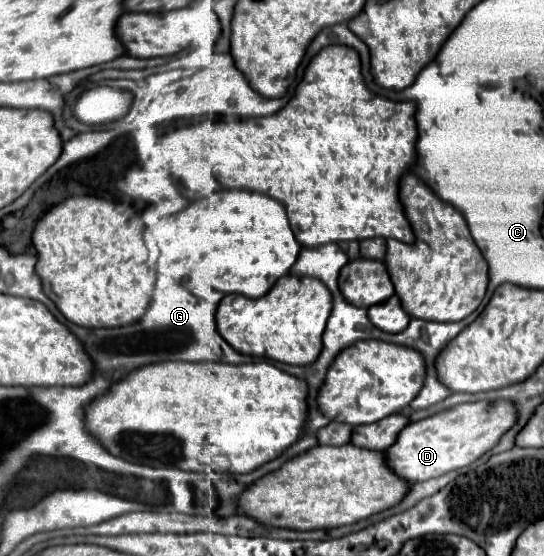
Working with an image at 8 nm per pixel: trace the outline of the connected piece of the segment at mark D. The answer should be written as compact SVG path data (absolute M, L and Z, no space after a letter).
M478 401L456 405L432 417L420 419L416 423L408 423L396 437L396 441L384 451L386 465L392 473L408 483L428 481L432 477L440 477L448 471L466 467L482 457L488 449L492 449L500 435L508 431L514 423L516 409L508 401Z

